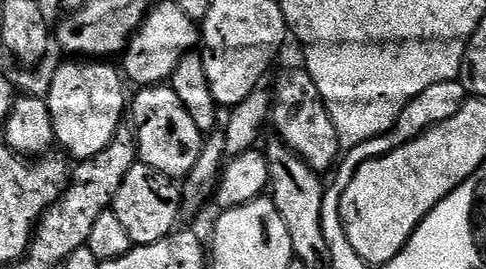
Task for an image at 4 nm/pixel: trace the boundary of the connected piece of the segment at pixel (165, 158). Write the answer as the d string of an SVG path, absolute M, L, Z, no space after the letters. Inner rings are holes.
M146 86L132 96L132 103L129 105L129 115L134 115L132 119L133 127L136 129L136 139L138 141L138 160L141 163L152 166L156 170L163 172L165 176L171 178L184 178L196 166L196 158L200 158L200 150L204 143L204 133L198 129L196 122L192 122L192 114L184 110L184 102L174 93L170 86Z

